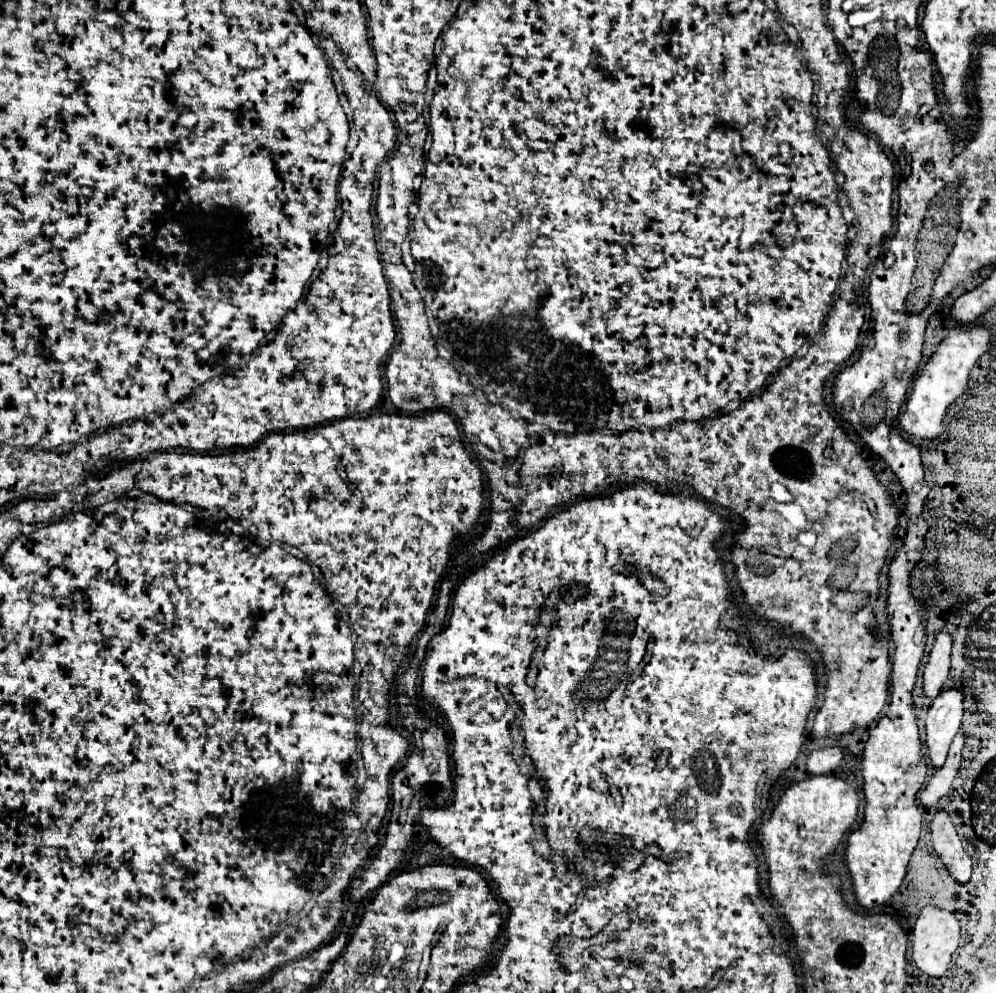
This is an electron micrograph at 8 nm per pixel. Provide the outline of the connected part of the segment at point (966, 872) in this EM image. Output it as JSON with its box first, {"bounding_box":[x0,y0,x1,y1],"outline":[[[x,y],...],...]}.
{"bounding_box":[930,810,971,882],"outline":[[[939,810],[930,826],[932,845],[951,876],[957,882],[967,882],[971,876],[971,858],[965,854],[963,844],[957,834],[951,816]]]}

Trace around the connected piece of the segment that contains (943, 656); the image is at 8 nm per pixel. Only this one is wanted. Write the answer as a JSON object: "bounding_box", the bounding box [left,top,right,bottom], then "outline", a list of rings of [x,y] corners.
{"bounding_box":[923,632,951,700],"outline":[[[939,632],[935,638],[935,644],[929,652],[929,660],[923,672],[923,694],[925,698],[933,700],[949,674],[949,656],[951,656],[951,636],[949,632]]]}

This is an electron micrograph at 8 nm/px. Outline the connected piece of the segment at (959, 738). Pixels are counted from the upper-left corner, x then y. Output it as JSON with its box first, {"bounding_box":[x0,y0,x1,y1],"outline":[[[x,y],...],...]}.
{"bounding_box":[919,732,963,808],"outline":[[[959,732],[951,744],[951,750],[949,750],[945,764],[935,770],[935,774],[931,776],[927,786],[919,792],[921,804],[925,808],[931,808],[933,804],[937,804],[937,800],[947,796],[947,792],[951,790],[951,782],[953,782],[953,778],[959,770],[959,762],[961,762],[961,748],[963,748],[963,734]]]}

